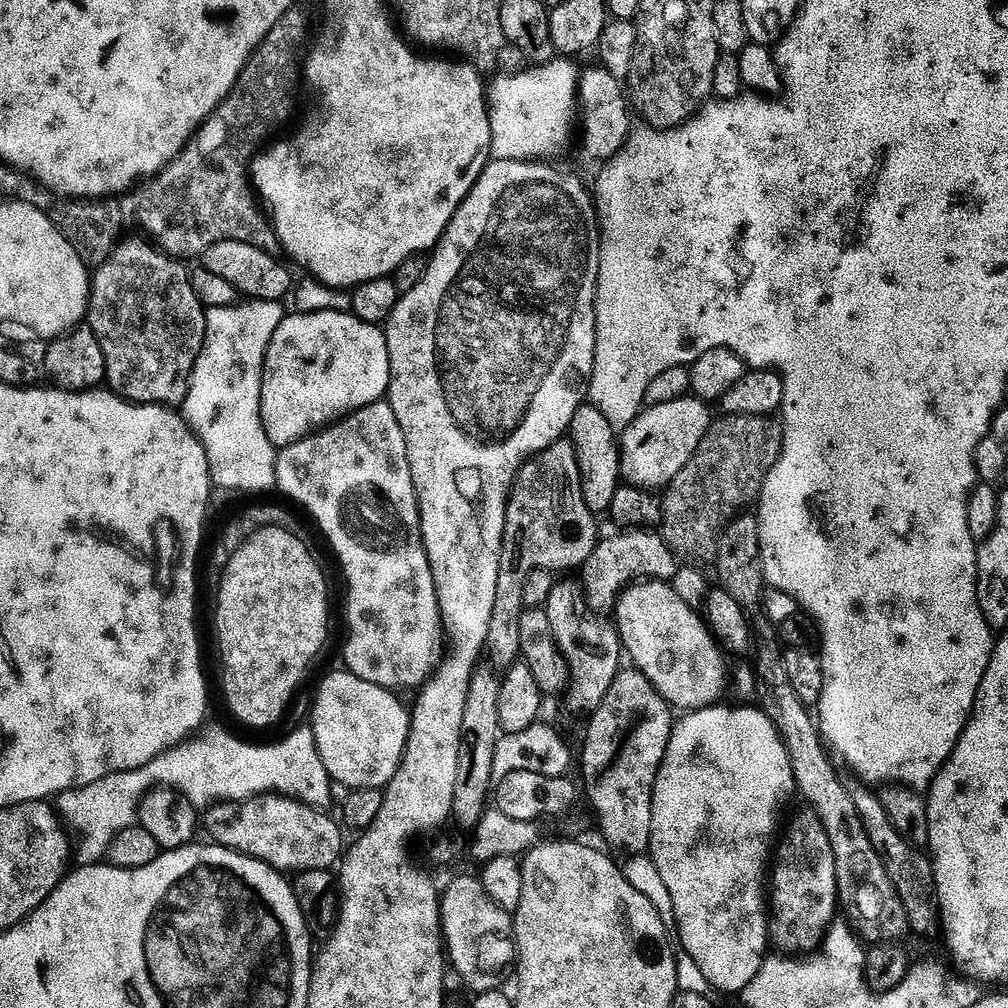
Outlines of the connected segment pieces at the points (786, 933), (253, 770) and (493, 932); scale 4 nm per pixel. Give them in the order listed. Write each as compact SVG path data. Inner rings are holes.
M803 811L789 822L785 832L783 829L770 868L770 944L788 958L815 953L823 945L834 924L838 897L830 838L815 812Z
M304 726L297 732L290 733L285 740L278 741L277 744L243 744L238 737L231 736L230 733L223 732L220 728L210 729L208 736L199 736L189 738L174 748L169 748L167 752L163 752L161 756L154 758L146 766L135 768L129 772L110 774L93 784L87 784L81 788L71 788L69 792L65 792L59 797L58 811L61 817L70 824L71 822L76 824L80 830L78 856L79 859L80 856L84 859L81 861L85 865L101 863L107 857L110 842L114 842L114 838L118 834L122 834L122 830L133 827L137 823L140 803L144 801L149 792L158 788L170 788L197 806L224 802L220 800L243 802L251 800L253 796L276 793L290 796L293 800L301 800L312 808L331 809L334 781L328 775L326 766L318 754L316 739L311 727Z
M457 875L453 885L442 894L440 902L440 915L442 917L442 934L446 939L446 948L450 964L456 967L460 980L472 991L472 994L490 992L501 987L500 979L504 971L513 967L516 959L516 934L514 931L513 913L502 910L494 902L490 902L490 894L482 886L482 882L475 875Z

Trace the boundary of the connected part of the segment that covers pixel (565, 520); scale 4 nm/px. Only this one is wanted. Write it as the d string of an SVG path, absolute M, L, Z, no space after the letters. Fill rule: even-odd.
M568 438L557 440L545 452L533 456L516 474L512 491L508 493L498 590L486 645L486 656L492 659L493 669L507 670L518 660L517 625L522 611L522 582L526 582L526 574L530 574L530 570L560 574L563 568L583 569L597 546L597 517L588 509L579 490L576 449ZM500 636L508 636L508 644L500 644Z

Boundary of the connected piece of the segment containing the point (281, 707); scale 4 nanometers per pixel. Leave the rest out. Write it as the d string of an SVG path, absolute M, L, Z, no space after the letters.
M263 528L258 530L228 559L227 568L223 569L220 580L220 593L216 596L216 640L220 643L220 660L224 663L224 700L228 708L244 724L252 728L268 728L284 716L296 687L304 680L312 659L324 648L328 640L328 584L324 581L324 572L316 565L312 552L300 541L301 537L294 532Z

